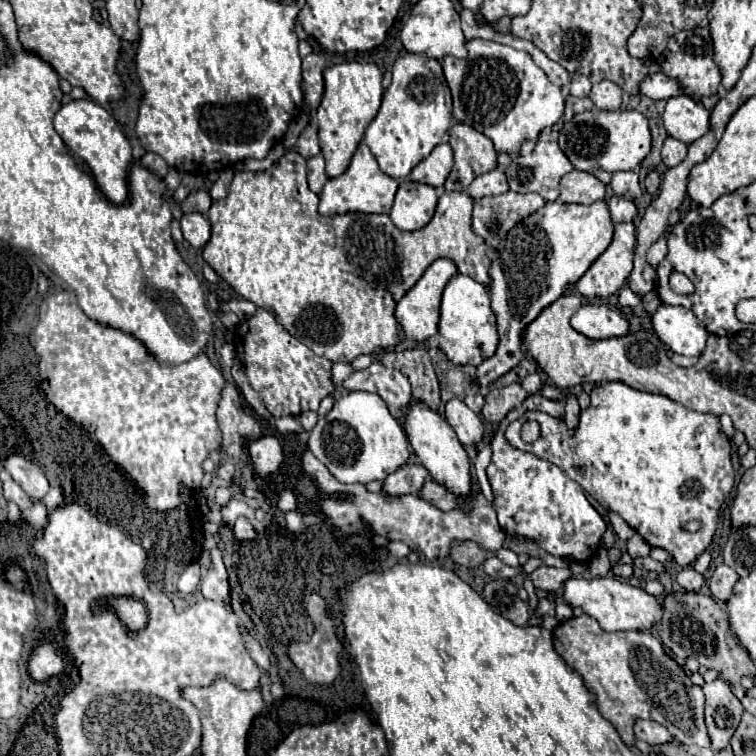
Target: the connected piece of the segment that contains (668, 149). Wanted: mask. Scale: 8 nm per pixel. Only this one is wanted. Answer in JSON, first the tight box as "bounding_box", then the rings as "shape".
{"bounding_box":[661,136,687,166],"shape":[[[667,136],[665,142],[663,142],[663,148],[661,148],[661,160],[665,166],[677,166],[683,158],[687,156],[687,144]]]}

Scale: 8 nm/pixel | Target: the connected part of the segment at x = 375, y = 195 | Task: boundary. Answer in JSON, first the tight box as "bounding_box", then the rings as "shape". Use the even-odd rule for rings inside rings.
{"bounding_box":[319,142,397,216],"shape":[[[365,142],[359,144],[349,168],[345,174],[337,178],[329,178],[323,186],[323,192],[319,194],[319,214],[321,216],[335,216],[335,214],[347,214],[347,212],[363,212],[363,214],[389,214],[393,206],[393,198],[397,192],[397,180],[383,174],[379,170],[379,164]]]}

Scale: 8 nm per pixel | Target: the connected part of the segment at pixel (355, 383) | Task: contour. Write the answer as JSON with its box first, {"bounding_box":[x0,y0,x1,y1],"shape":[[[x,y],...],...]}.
{"bounding_box":[345,362,413,422],"shape":[[[373,362],[369,368],[361,372],[353,372],[345,382],[345,390],[365,390],[379,394],[395,420],[403,422],[407,414],[407,406],[413,400],[411,396],[411,384],[405,374],[401,374],[395,368],[387,368],[381,362]]]}

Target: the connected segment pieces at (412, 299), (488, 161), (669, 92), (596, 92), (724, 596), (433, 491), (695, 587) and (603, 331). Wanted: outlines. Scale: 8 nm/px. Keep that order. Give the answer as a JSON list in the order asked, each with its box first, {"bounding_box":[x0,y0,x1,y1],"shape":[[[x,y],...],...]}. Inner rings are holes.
[{"bounding_box":[395,258,457,342],"shape":[[[439,258],[435,260],[427,270],[425,274],[417,280],[417,284],[405,292],[405,296],[397,302],[397,308],[395,308],[395,318],[397,322],[401,324],[405,336],[409,340],[415,340],[415,342],[423,342],[431,336],[437,334],[437,324],[439,324],[439,306],[441,306],[441,294],[443,294],[443,288],[445,284],[451,280],[451,276],[457,272],[455,264],[447,258]]]},{"bounding_box":[445,122,497,190],"shape":[[[455,122],[449,144],[455,154],[455,166],[447,176],[445,190],[467,190],[475,176],[497,168],[497,152],[491,140],[475,128]]]},{"bounding_box":[639,72,681,100],"shape":[[[655,72],[653,76],[647,76],[639,82],[639,94],[651,100],[669,100],[681,94],[681,90],[679,90],[679,82],[667,78],[663,72]]]},{"bounding_box":[589,80,621,110],"shape":[[[603,80],[599,84],[593,84],[593,90],[591,90],[589,98],[593,100],[593,104],[599,110],[619,110],[619,106],[621,106],[621,88],[611,80]]]},{"bounding_box":[709,564,739,600],"shape":[[[719,564],[709,580],[709,588],[711,588],[711,594],[713,598],[717,600],[729,600],[729,596],[733,594],[733,586],[735,582],[739,580],[737,572],[733,568],[729,568],[727,564]]]},{"bounding_box":[419,480,457,512],"shape":[[[433,480],[423,484],[423,488],[419,490],[419,496],[423,500],[431,502],[435,508],[439,508],[443,512],[449,512],[449,510],[453,510],[457,506],[457,496],[451,494],[445,486],[441,486],[441,484],[433,482]]]},{"bounding_box":[677,566,705,592],"shape":[[[689,566],[689,568],[683,568],[683,570],[677,574],[677,582],[681,584],[681,588],[685,588],[685,590],[689,590],[689,592],[691,592],[691,590],[693,590],[693,592],[699,592],[699,590],[703,588],[703,584],[705,584],[705,578]]]},{"bounding_box":[571,304,629,340],"shape":[[[585,304],[571,318],[571,326],[591,340],[623,336],[629,332],[629,322],[603,304]]]}]

